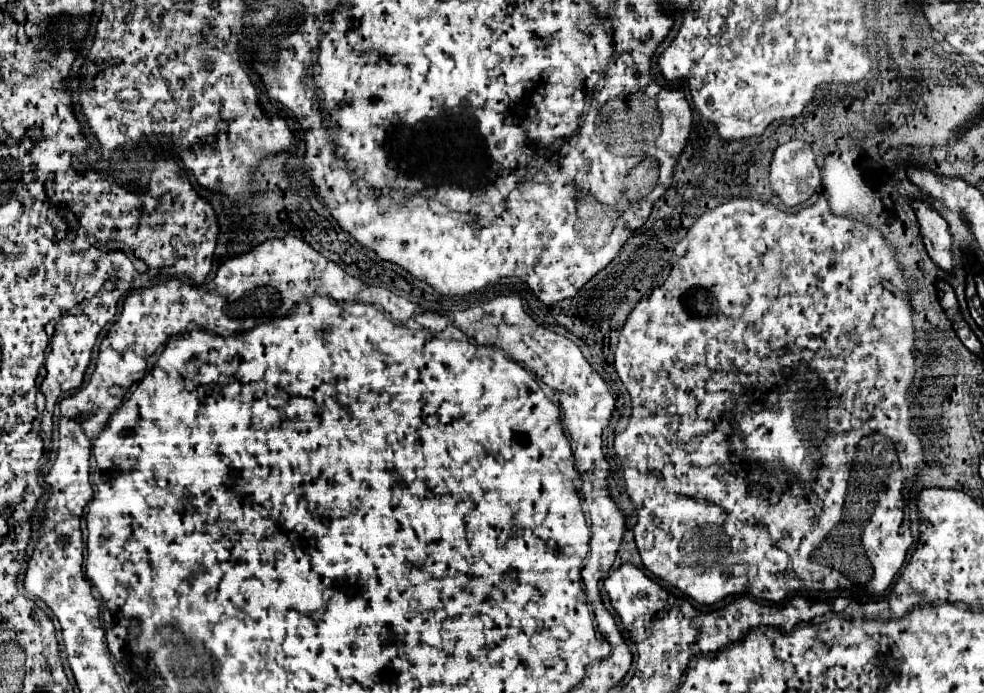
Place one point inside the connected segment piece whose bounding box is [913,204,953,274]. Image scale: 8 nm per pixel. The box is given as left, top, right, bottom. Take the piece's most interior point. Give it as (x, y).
(936, 235)

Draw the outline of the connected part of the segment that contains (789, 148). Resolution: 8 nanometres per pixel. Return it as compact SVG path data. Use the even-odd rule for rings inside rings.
M789 140L781 144L771 162L771 186L785 206L805 202L821 184L821 170L817 168L811 146L803 140Z

